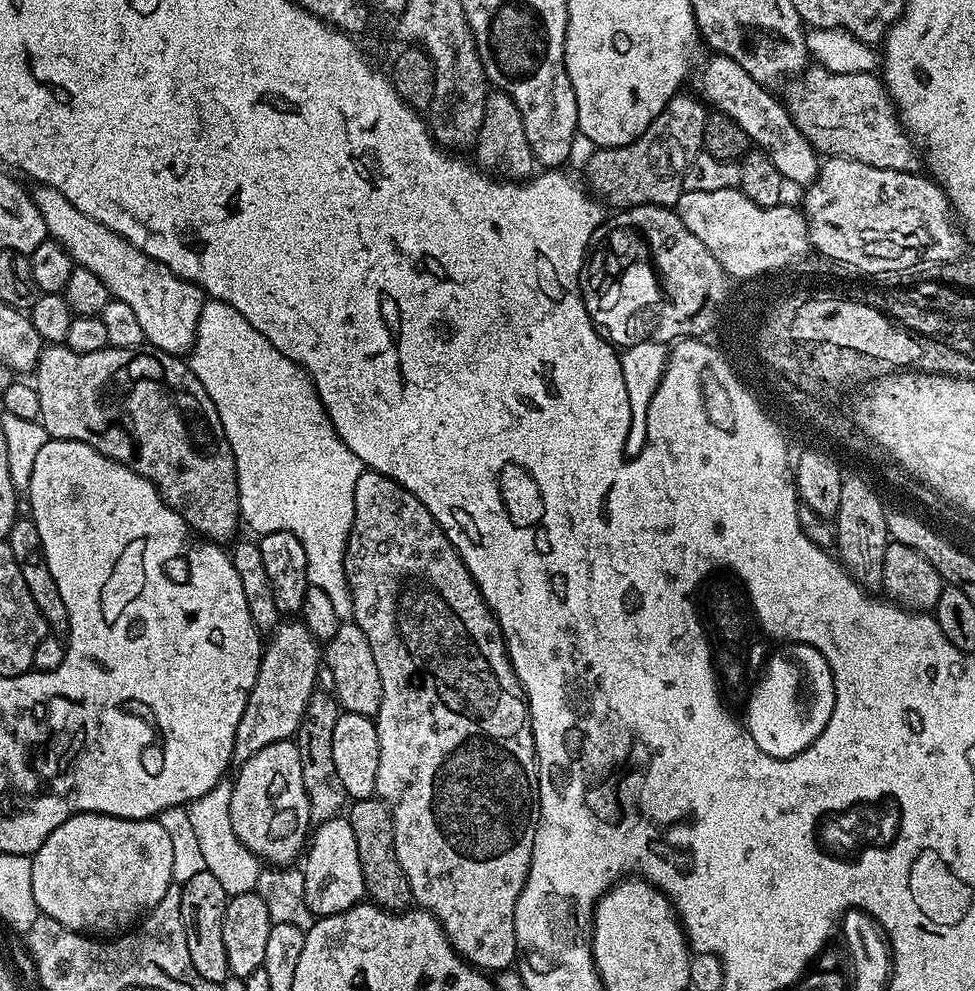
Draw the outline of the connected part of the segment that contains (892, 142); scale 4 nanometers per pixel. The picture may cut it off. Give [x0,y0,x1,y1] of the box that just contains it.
[787,66,921,172]

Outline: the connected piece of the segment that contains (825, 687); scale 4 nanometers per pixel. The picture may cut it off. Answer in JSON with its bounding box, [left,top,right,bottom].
[752,648,835,760]

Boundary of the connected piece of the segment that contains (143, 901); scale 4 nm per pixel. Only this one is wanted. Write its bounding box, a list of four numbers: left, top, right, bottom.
[32,812,174,938]

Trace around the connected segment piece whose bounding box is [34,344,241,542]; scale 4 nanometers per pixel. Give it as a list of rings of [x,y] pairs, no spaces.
[[[54,344],[45,347],[40,353],[38,362],[34,369],[34,385],[38,394],[41,412],[39,421],[44,425],[49,437],[53,440],[77,440],[102,454],[106,454],[111,460],[119,464],[126,464],[146,478],[154,487],[160,490],[162,499],[181,516],[192,531],[203,536],[204,539],[213,542],[231,541],[237,535],[236,524],[241,523],[240,519],[240,495],[238,494],[238,478],[236,477],[236,463],[234,454],[230,450],[230,442],[226,438],[226,430],[222,430],[222,418],[218,418],[218,410],[214,402],[210,402],[210,394],[206,394],[206,386],[198,382],[192,369],[179,356],[172,356],[169,352],[163,352],[151,346],[138,348],[103,348],[94,350],[94,354],[74,354],[64,344]]]

